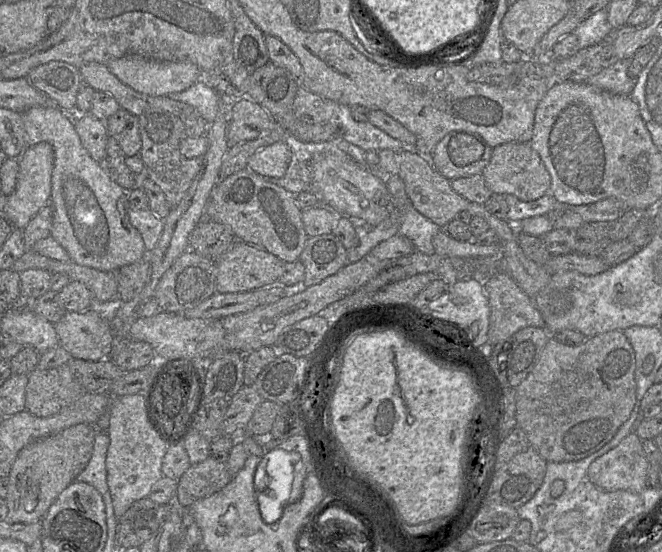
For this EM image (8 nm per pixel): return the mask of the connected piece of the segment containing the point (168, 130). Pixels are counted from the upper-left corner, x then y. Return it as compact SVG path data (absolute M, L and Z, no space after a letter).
M149 108L138 116L141 137L140 156L144 170L163 191L171 208L177 206L199 173L203 157L186 158L180 152L180 144L187 137L182 120L163 109Z

